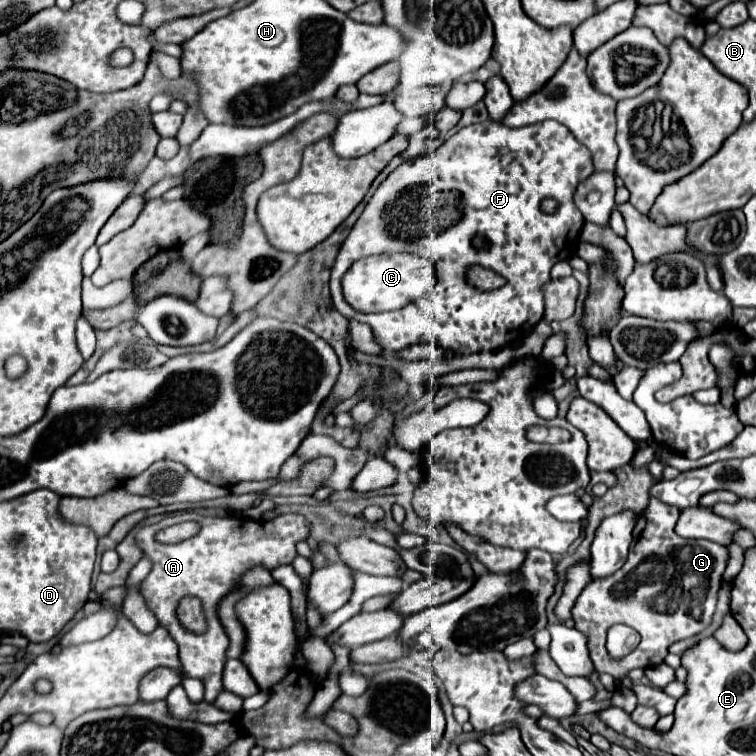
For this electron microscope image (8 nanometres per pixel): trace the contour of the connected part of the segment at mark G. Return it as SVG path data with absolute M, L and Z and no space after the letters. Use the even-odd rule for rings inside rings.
M650 497L647 508L637 518L637 524L633 530L633 546L629 548L627 562L621 566L621 570L617 570L617 574L603 578L603 580L589 582L579 594L579 598L575 600L575 606L571 610L575 628L589 638L589 652L591 652L591 660L597 672L607 672L615 678L621 678L627 674L627 670L633 670L633 668L659 666L669 654L671 644L697 636L711 624L711 618L715 614L717 594L721 588L721 574L725 572L725 566L729 560L729 550L709 540L687 540L687 538L677 536L675 522L678 518L679 509L677 507L669 506L657 498ZM613 624L631 626L641 636L637 650L633 650L629 656L625 656L619 662L611 660L605 650L605 636Z

